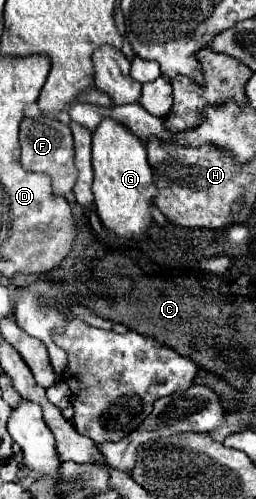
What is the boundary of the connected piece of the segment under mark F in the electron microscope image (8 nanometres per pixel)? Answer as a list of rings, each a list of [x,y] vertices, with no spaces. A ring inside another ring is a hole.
[[[35,117],[35,119],[23,119],[21,121],[21,165],[27,171],[47,173],[53,179],[53,191],[59,195],[69,195],[75,181],[77,181],[77,169],[75,169],[75,151],[73,151],[73,135],[67,125],[63,125],[57,119],[49,117]]]

